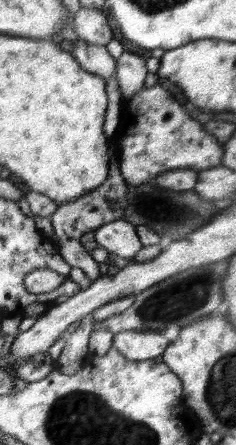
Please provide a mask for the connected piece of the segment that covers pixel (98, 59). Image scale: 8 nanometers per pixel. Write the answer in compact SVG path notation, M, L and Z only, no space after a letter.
M79 39L73 43L74 50L71 52L76 61L88 73L94 73L102 78L115 77L116 60L110 56L106 46L98 44L89 44L88 42Z

